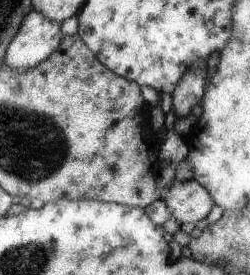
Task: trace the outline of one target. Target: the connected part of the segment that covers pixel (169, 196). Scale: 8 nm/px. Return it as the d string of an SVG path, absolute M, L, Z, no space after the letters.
M176 180L165 190L165 198L169 212L180 224L197 223L206 219L208 212L214 208L214 197L206 187L198 182L177 182Z

